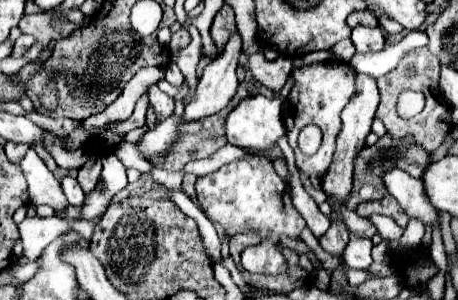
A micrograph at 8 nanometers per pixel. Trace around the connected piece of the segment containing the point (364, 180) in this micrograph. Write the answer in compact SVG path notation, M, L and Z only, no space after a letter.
M384 136L380 138L374 146L368 146L368 148L362 148L360 154L356 156L356 164L354 164L354 178L352 178L352 194L348 194L346 198L346 208L348 210L356 210L356 206L360 202L368 202L368 200L380 200L384 198L386 194L386 188L382 184L382 174L388 170L388 168L402 168L406 170L410 176L414 178L420 178L426 164L428 164L428 154L422 150L422 146L418 146L414 142L412 136L406 136L404 140L396 140L396 138L390 138L390 136Z

